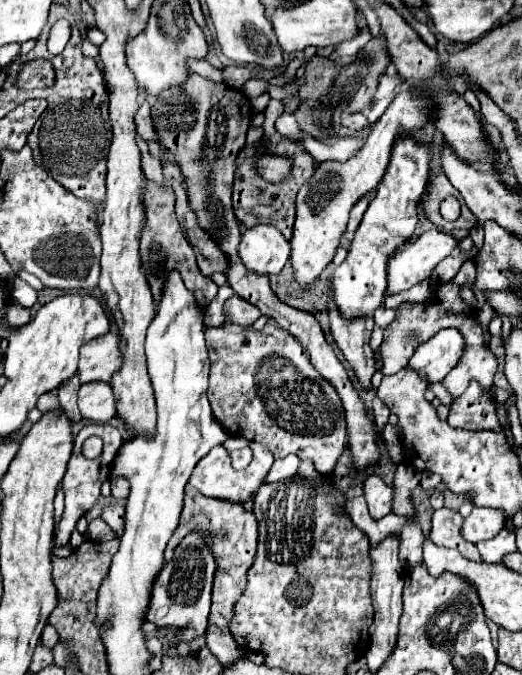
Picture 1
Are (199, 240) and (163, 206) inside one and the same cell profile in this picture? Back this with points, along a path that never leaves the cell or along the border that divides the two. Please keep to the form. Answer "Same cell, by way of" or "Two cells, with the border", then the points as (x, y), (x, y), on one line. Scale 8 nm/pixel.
Two cells, with the border (170, 187), (174, 191), (174, 208), (177, 219), (184, 229), (187, 241), (189, 241), (194, 249), (199, 271), (204, 276), (210, 276)

